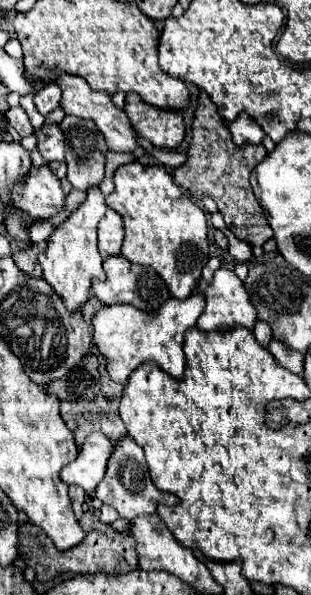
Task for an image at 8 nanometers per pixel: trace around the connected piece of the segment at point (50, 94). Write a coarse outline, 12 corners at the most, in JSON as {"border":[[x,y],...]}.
{"border":[[47,84],[33,100],[41,116],[59,106],[61,90]]}

